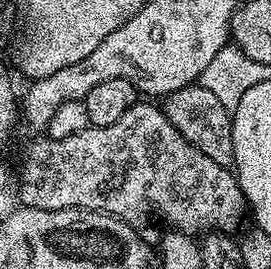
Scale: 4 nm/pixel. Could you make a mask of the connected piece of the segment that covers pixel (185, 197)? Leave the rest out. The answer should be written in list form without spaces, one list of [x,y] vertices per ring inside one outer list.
[[[146,100],[135,102],[132,108],[128,108],[128,112],[124,112],[124,116],[120,116],[120,120],[116,120],[116,124],[108,124],[107,126],[89,125],[85,130],[76,132],[74,136],[64,136],[63,138],[41,136],[42,138],[36,139],[35,142],[27,148],[26,155],[22,158],[22,178],[20,174],[21,205],[31,206],[32,208],[44,208],[45,210],[76,208],[79,206],[81,210],[99,210],[105,214],[122,218],[131,224],[150,222],[153,218],[159,218],[160,221],[167,222],[165,225],[169,227],[169,229],[179,230],[191,236],[201,235],[207,228],[214,232],[237,231],[239,229],[238,217],[240,217],[242,213],[245,215],[248,207],[246,205],[246,197],[242,194],[242,189],[240,188],[240,184],[238,183],[233,169],[216,164],[216,160],[204,156],[204,152],[200,152],[191,142],[184,140],[184,136],[180,136],[180,132],[176,132],[176,128],[170,123],[170,117],[166,115],[165,109],[158,107],[157,110],[156,107],[149,106],[149,104],[154,105]]]

